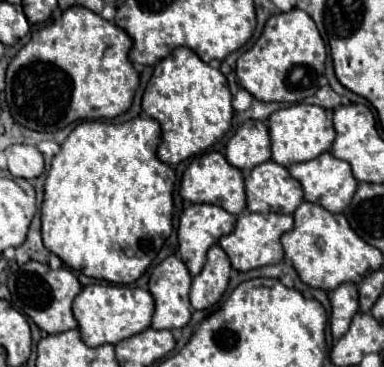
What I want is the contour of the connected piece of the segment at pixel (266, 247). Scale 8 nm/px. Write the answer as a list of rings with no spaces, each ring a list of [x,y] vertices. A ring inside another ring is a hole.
[[[245,212],[237,218],[235,230],[219,240],[219,246],[227,252],[235,270],[247,272],[251,268],[259,268],[259,266],[267,266],[267,264],[279,264],[285,256],[279,240],[281,240],[281,234],[289,232],[291,228],[293,228],[293,216],[289,216],[289,214]]]

